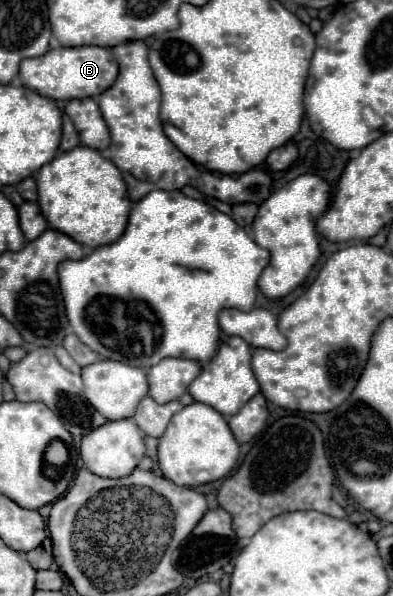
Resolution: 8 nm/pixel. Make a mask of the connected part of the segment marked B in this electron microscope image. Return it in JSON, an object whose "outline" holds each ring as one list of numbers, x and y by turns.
{"outline":[[81,46,81,48,59,48,49,50,39,58,27,58,21,62,19,76,23,86,35,90,51,100,73,100,99,96,117,78,117,62,109,48]]}

